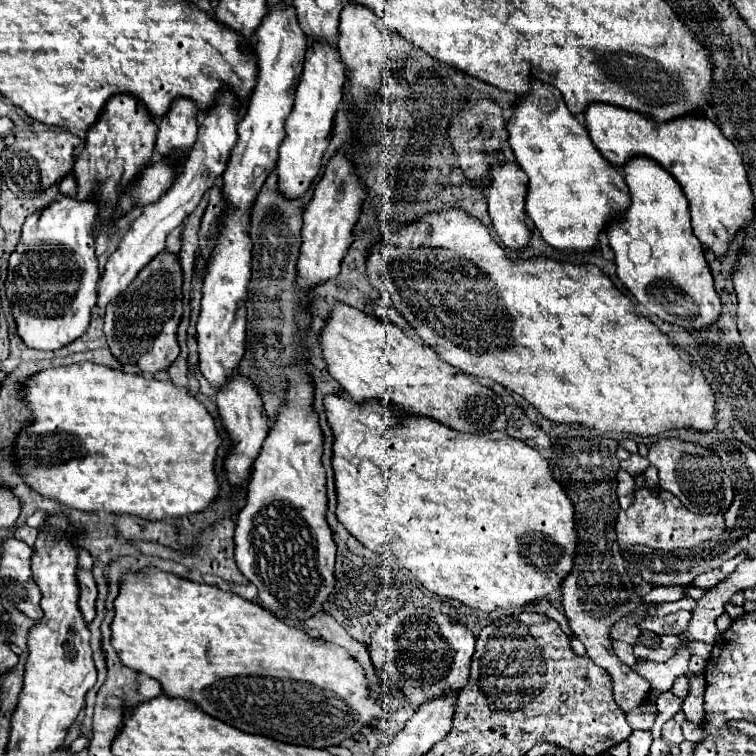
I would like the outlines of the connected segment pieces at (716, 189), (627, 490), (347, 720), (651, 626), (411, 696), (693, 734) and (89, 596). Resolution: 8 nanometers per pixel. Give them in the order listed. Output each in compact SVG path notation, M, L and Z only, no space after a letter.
M591 104L583 116L593 144L607 162L625 166L635 156L647 156L679 182L689 200L693 232L715 258L725 256L733 238L753 222L755 196L743 170L743 160L707 116L685 116L655 124L639 112L611 104Z
M619 470L617 482L619 482L617 484L617 496L619 496L621 508L625 510L633 502L633 496L635 496L635 480L625 470Z
M147 568L139 574L127 574L121 586L121 592L115 600L115 620L111 624L113 630L113 648L117 650L119 658L123 660L125 666L129 666L135 672L147 674L149 678L155 678L161 682L163 692L171 698L185 698L195 702L203 712L207 712L213 718L219 718L221 722L243 730L243 732L251 732L251 734L261 734L261 736L269 736L273 740L279 742L287 742L287 744L297 744L297 746L309 746L309 748L329 748L329 746L339 746L345 740L357 740L355 736L361 734L361 730L365 726L369 726L371 722L377 720L389 720L391 718L391 710L389 706L379 700L373 698L373 694L369 692L369 682L365 676L365 670L361 668L361 664L341 646L325 642L325 640L313 640L305 630L295 628L285 624L281 618L277 618L275 614L271 614L269 610L229 592L229 590L221 590L217 586L209 586L209 584L195 584L191 580L179 578L175 574L163 572L159 568Z
M679 610L675 614L669 614L665 618L643 618L639 621L639 628L642 631L649 630L657 636L663 634L679 634L687 628L691 618L691 612L687 610Z
M419 590L419 606L405 606L383 618L377 630L373 632L369 646L369 656L379 676L391 680L391 684L397 684L405 696L405 704L413 708L419 708L427 700L439 698L445 690L459 692L469 680L469 662L473 652L475 652L475 636L467 634L467 626L461 626L451 616L443 614L439 610L437 596L427 590Z
M689 721L682 727L682 732L685 736L685 740L689 740L689 742L699 742L701 738L703 738L703 732L701 732L701 728L697 726L697 724L693 724Z
M79 568L79 588L81 588L81 596L79 596L79 608L83 612L83 618L87 624L93 622L95 618L95 600L97 600L97 584L91 576L91 572L81 570Z

